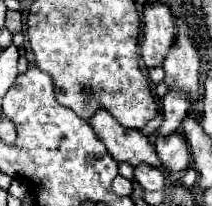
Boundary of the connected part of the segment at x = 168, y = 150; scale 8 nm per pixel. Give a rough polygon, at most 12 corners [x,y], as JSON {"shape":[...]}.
{"shape":[[157,135],[157,155],[171,171],[191,165],[183,135]]}

